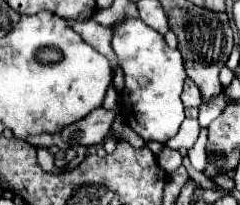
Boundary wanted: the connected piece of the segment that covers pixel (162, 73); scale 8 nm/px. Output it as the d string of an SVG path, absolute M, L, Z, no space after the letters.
M126 18L114 30L112 48L124 72L124 88L120 92L122 120L146 142L156 140L166 144L178 134L178 128L184 120L184 106L180 94L186 80L186 70L180 52L168 48L164 36L144 24L140 18Z

